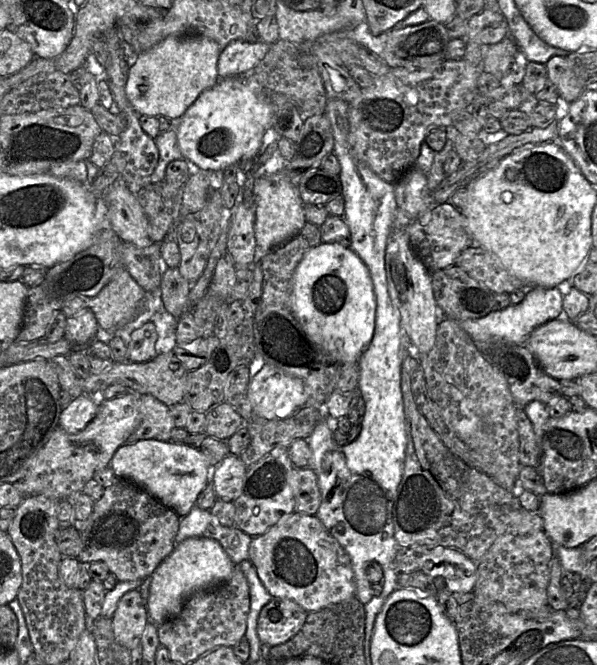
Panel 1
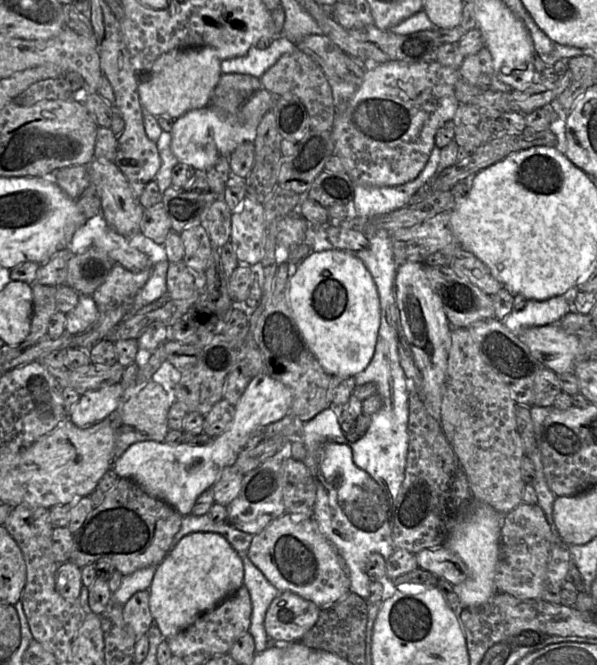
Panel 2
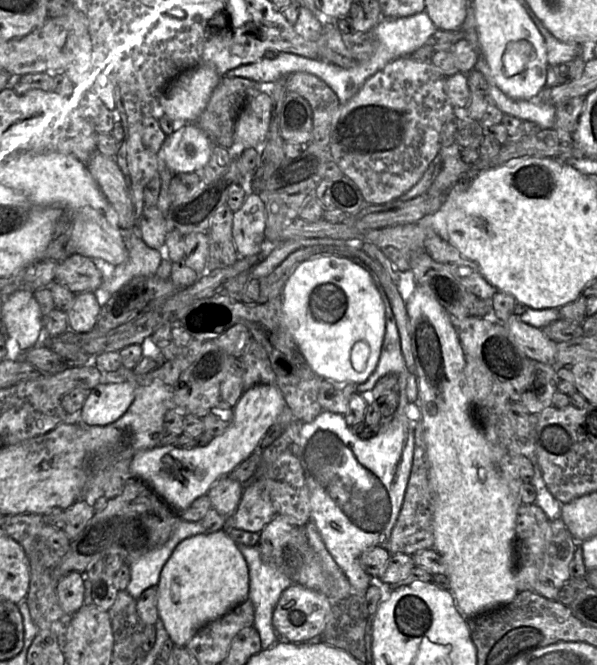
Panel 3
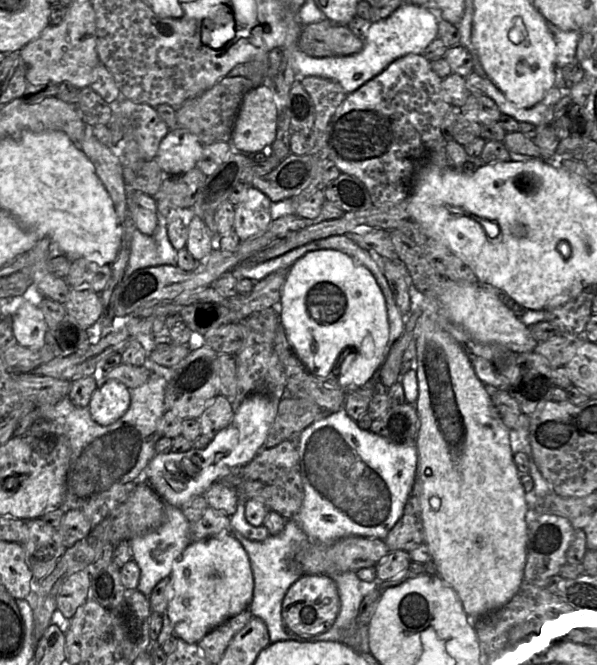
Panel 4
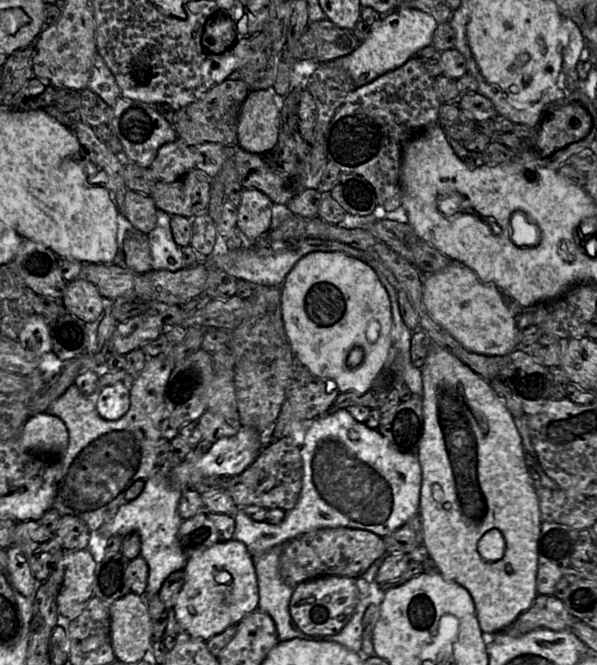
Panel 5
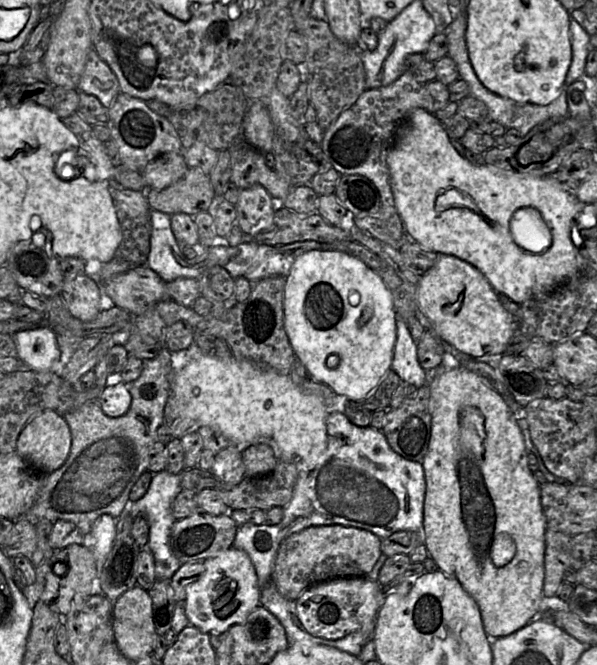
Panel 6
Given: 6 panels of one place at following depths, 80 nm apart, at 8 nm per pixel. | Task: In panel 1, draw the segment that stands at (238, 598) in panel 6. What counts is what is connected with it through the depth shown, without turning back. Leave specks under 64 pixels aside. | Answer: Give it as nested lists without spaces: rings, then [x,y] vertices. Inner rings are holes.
[[[191,537],[177,544],[173,552],[151,576],[147,602],[149,621],[161,625],[175,618],[180,614],[191,595],[223,584],[229,579],[234,568],[235,564],[220,543],[214,539]]]

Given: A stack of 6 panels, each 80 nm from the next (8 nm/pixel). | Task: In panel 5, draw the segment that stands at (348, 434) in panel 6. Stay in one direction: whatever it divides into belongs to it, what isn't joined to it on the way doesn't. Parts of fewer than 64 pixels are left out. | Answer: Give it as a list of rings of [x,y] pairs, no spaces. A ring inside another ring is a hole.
[[[346,409],[316,418],[305,431],[300,454],[303,466],[301,493],[295,507],[286,512],[280,524],[255,522],[242,508],[234,515],[233,539],[242,542],[252,557],[261,556],[275,546],[285,545],[300,535],[324,528],[360,529],[384,538],[419,514],[422,471],[418,455],[398,451],[377,429],[357,422]]]

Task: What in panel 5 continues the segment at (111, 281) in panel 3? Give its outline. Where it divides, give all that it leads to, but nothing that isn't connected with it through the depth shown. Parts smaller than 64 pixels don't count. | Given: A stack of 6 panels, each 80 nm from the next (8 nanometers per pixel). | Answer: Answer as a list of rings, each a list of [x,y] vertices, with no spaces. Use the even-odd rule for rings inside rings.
[[[135,229],[127,231],[124,240],[124,261],[113,261],[113,264],[125,266],[137,274],[152,270],[152,258],[148,243],[148,236]]]

